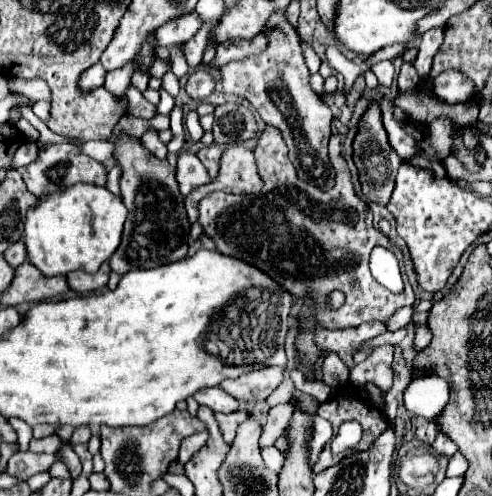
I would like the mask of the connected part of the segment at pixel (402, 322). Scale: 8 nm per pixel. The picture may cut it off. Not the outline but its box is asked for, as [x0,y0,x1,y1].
[384,306,414,332]

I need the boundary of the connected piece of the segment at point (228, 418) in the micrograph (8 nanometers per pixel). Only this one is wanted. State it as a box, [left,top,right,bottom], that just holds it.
[214,410,248,444]

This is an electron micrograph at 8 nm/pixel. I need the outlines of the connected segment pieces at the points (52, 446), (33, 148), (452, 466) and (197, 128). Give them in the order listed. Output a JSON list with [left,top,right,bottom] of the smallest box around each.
[[30,436,62,454],[13,142,38,169],[446,452,468,478],[184,112,204,142]]

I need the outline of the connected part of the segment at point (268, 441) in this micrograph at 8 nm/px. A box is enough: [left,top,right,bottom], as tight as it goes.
[260,404,294,448]

